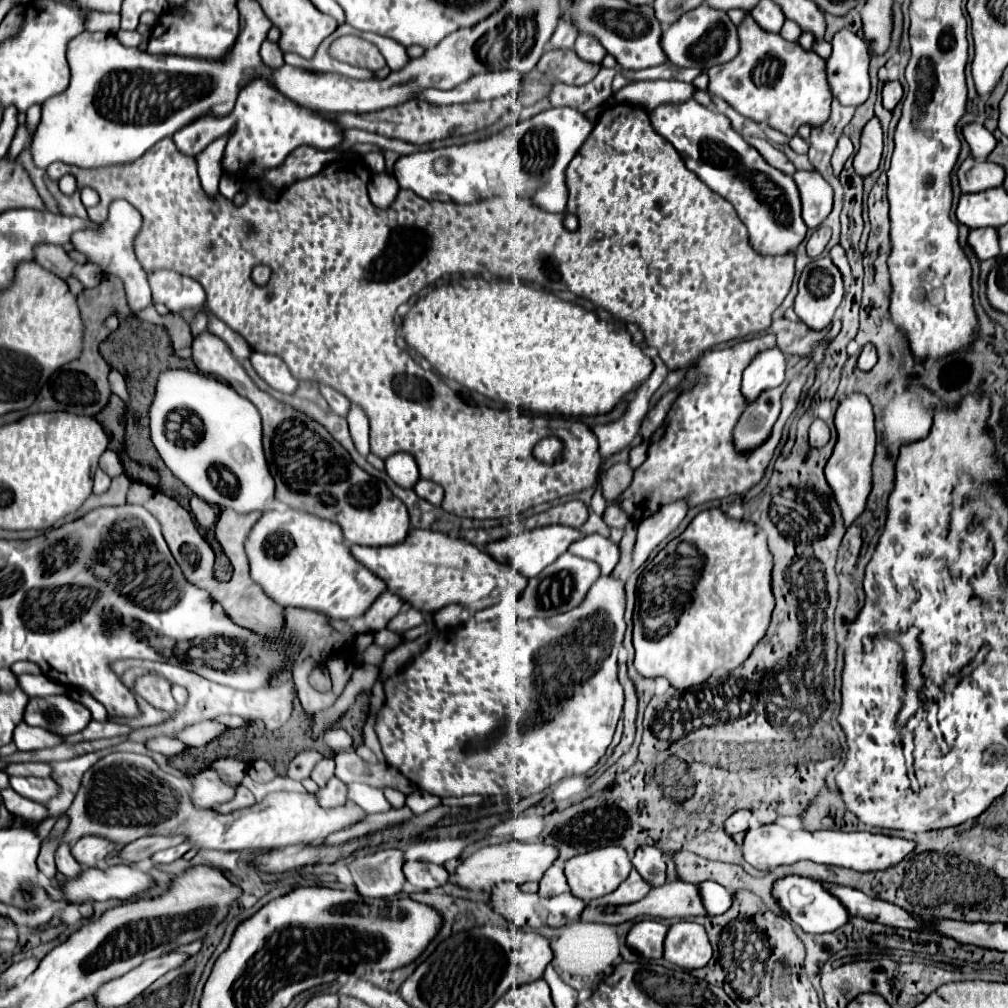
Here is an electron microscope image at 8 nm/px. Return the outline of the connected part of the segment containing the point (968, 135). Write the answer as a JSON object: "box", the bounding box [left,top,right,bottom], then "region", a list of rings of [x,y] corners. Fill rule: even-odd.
{"box":[963,123,997,161],"region":[[[983,123],[965,125],[965,127],[963,127],[963,137],[967,139],[967,143],[969,143],[969,147],[971,147],[971,155],[973,155],[977,161],[987,159],[989,153],[991,153],[991,151],[995,149],[995,145],[997,145],[993,133],[987,131]]]}

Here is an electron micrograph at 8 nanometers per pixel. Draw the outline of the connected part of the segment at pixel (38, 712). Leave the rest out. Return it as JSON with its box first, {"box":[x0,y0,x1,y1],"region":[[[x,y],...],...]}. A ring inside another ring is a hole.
{"box":[25,697,91,737],"region":[[[43,697],[31,699],[25,709],[25,723],[31,727],[43,727],[55,735],[67,737],[85,729],[91,721],[91,713],[71,697]]]}

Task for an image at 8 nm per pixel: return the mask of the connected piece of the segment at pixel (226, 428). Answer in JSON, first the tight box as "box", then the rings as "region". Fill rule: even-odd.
{"box":[149,369,275,513],"region":[[[179,369],[179,371],[165,371],[159,375],[157,391],[155,391],[155,399],[151,403],[149,415],[151,415],[151,441],[153,441],[155,449],[159,451],[165,465],[171,469],[171,473],[177,479],[181,479],[197,497],[201,497],[203,501],[207,501],[211,505],[219,505],[221,509],[231,507],[239,513],[267,509],[269,501],[273,499],[275,481],[271,479],[271,473],[267,469],[267,461],[263,455],[263,447],[261,447],[261,417],[259,417],[259,411],[255,409],[255,405],[251,405],[251,401],[247,401],[245,397],[235,393],[235,389],[231,389],[223,381],[217,381],[217,379],[201,375],[201,373],[191,373],[191,371]],[[181,409],[195,413],[203,421],[203,435],[193,447],[177,445],[167,439],[167,429],[165,429],[167,417],[169,417],[169,413],[181,411]],[[219,467],[229,469],[235,475],[235,479],[229,479],[229,483],[225,483],[225,479],[221,479],[221,475],[217,473]]]}

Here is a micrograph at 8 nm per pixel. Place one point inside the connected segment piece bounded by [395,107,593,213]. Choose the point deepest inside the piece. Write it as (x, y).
(530, 158)

